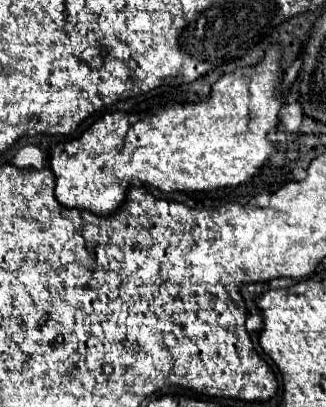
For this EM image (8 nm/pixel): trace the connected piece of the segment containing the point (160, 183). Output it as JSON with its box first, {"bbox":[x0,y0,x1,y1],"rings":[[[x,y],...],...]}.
{"bbox":[49,46,285,216],"rings":[[[269,46],[265,60],[255,66],[255,68],[239,68],[233,74],[225,74],[221,76],[213,88],[211,88],[211,98],[205,102],[197,102],[197,104],[165,104],[159,108],[151,108],[147,112],[139,112],[139,114],[127,114],[127,112],[109,112],[103,114],[89,130],[85,130],[83,136],[75,138],[75,140],[67,140],[67,142],[59,142],[59,144],[51,144],[49,148],[49,166],[55,172],[55,198],[59,204],[67,206],[67,208],[83,208],[93,212],[95,216],[109,216],[113,212],[117,212],[117,208],[125,202],[127,196],[127,188],[131,186],[131,182],[145,182],[153,188],[159,188],[161,192],[199,192],[199,190],[215,190],[215,188],[225,188],[225,186],[237,186],[245,180],[249,180],[261,166],[263,162],[275,152],[275,144],[267,140],[267,134],[271,130],[277,128],[277,110],[285,104],[285,98],[279,98],[275,94],[275,88],[281,84],[281,72],[279,72],[279,58],[281,58],[281,48],[279,46]]]}

